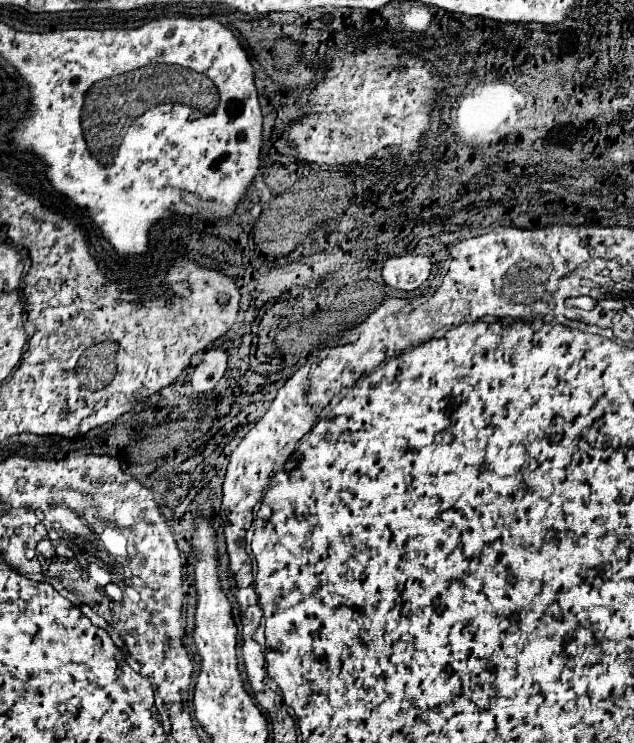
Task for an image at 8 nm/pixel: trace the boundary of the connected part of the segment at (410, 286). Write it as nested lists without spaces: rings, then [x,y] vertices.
[[[405,254],[389,258],[383,266],[383,280],[391,288],[413,292],[419,288],[431,274],[431,260],[427,256]]]

